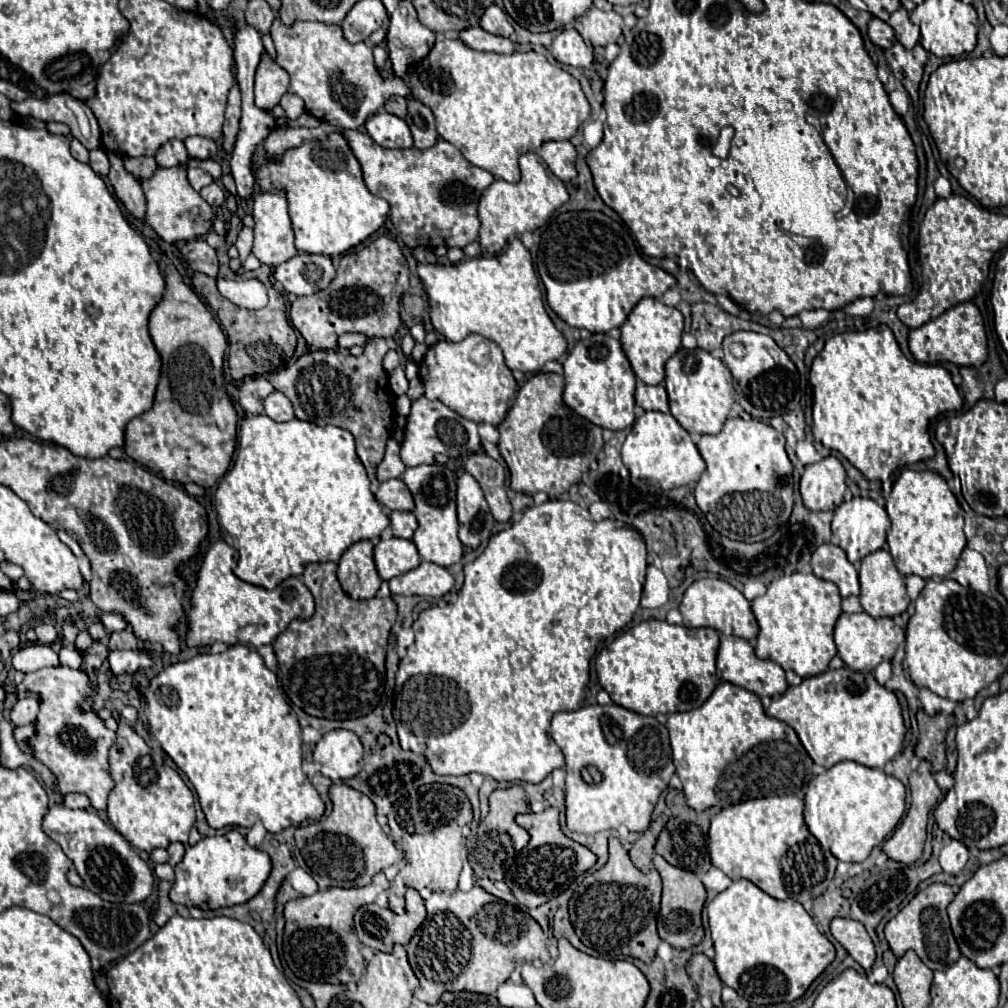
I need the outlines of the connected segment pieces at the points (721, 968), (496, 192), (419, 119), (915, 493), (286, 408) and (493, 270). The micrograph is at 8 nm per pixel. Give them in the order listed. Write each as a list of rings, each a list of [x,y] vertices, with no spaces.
[[[736,880],[724,892],[720,892],[706,906],[710,932],[716,948],[716,972],[720,980],[734,988],[738,996],[748,1000],[752,1006],[770,1006],[778,1002],[798,1000],[810,984],[824,972],[824,968],[834,960],[832,942],[818,932],[812,916],[794,900],[776,900],[762,892],[750,880]]]
[[[534,152],[522,154],[519,165],[521,165],[520,182],[510,184],[506,180],[494,180],[482,192],[480,202],[478,202],[478,220],[480,220],[478,242],[490,254],[500,252],[512,236],[532,232],[538,226],[545,225],[552,216],[552,212],[568,200],[568,192],[564,184],[550,172],[546,162],[542,162],[538,154]]]
[[[408,98],[408,116],[406,116],[406,124],[412,130],[414,136],[414,146],[420,150],[426,150],[430,146],[436,144],[438,140],[438,132],[436,132],[436,124],[434,124],[434,116],[430,112],[430,108],[426,108],[424,104],[420,104],[418,100]]]
[[[904,470],[892,488],[890,504],[892,506],[886,506],[886,512],[892,526],[886,542],[898,572],[904,576],[916,574],[924,580],[932,576],[948,576],[966,546],[966,536],[962,530],[964,516],[948,484],[930,470]]]
[[[274,392],[264,398],[264,412],[270,416],[274,422],[288,422],[294,418],[294,410],[290,400],[282,392]]]
[[[518,238],[496,256],[464,258],[454,266],[440,266],[440,280],[436,280],[436,272],[434,264],[418,264],[418,276],[428,294],[432,326],[450,342],[460,342],[476,332],[502,348],[510,370],[522,370],[524,374],[538,372],[548,360],[558,360],[566,353],[566,338],[546,314],[552,309],[546,302],[545,288],[539,279],[540,294],[530,252]]]

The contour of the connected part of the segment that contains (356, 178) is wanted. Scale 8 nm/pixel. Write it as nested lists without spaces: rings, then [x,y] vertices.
[[[330,132],[322,140],[304,140],[300,146],[288,148],[280,160],[268,158],[252,172],[264,192],[284,192],[296,238],[294,244],[308,254],[344,254],[376,232],[390,210],[386,200],[368,192],[360,162],[342,132]]]

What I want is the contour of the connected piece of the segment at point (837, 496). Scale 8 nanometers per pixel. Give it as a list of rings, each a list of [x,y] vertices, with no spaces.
[[[828,456],[804,468],[800,478],[800,494],[804,506],[812,512],[836,510],[846,490],[846,472],[838,458]]]

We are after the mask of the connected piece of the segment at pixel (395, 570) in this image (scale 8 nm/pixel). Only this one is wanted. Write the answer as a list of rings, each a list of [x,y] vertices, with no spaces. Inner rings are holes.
[[[386,536],[374,546],[374,564],[382,580],[390,580],[398,574],[414,570],[420,564],[414,542]]]

